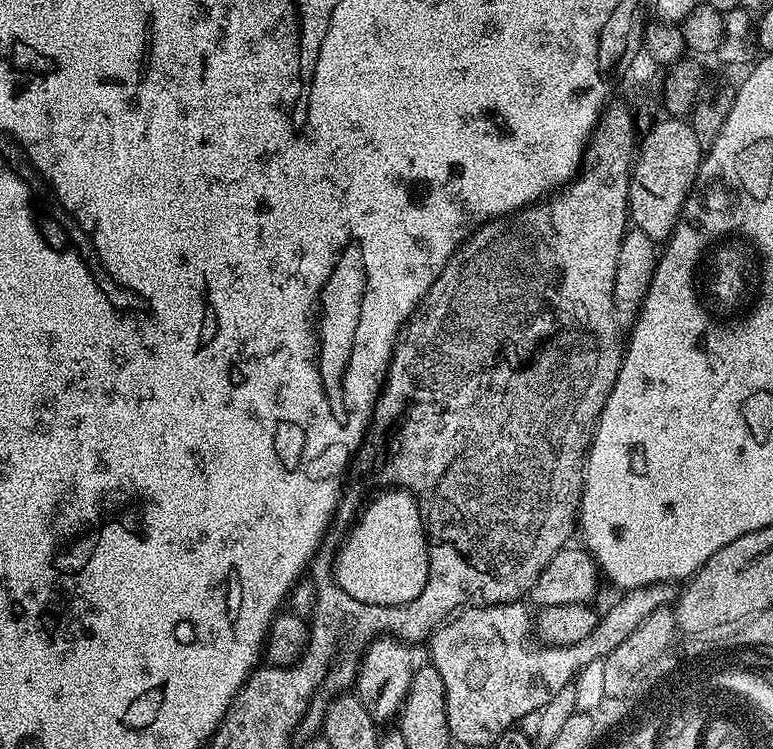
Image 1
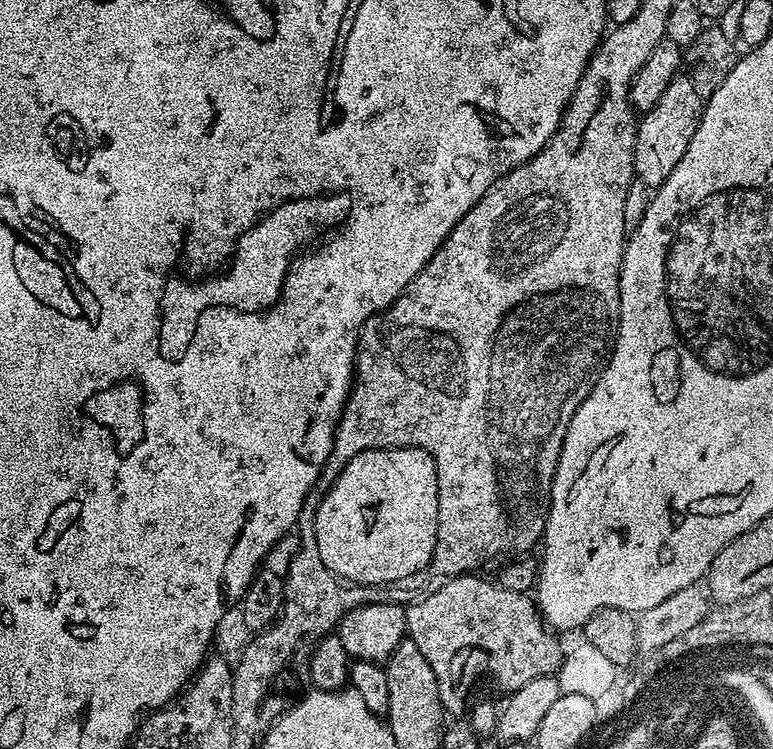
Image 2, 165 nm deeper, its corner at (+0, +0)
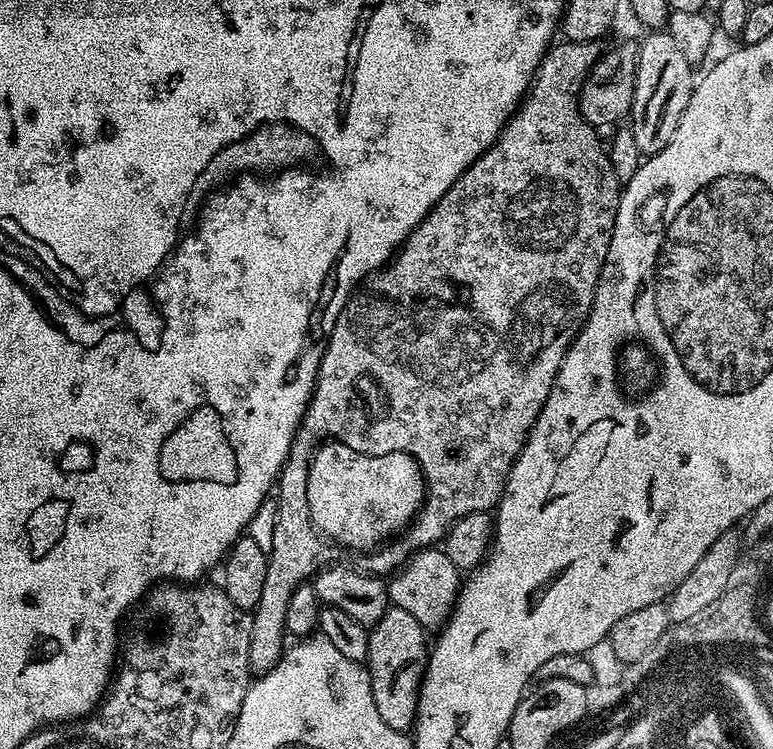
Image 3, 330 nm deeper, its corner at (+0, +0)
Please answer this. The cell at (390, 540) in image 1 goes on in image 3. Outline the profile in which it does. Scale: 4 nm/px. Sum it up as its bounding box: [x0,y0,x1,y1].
[306,442,424,550]

